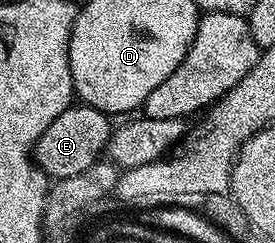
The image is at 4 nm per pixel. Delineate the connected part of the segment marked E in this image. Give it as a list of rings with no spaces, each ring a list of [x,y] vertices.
[[[71,104],[70,108],[56,115],[52,127],[48,127],[44,135],[40,135],[40,139],[34,145],[32,156],[38,162],[38,166],[45,171],[46,176],[51,179],[79,177],[105,154],[112,132],[110,121],[111,118],[107,114],[92,108],[91,105]]]

